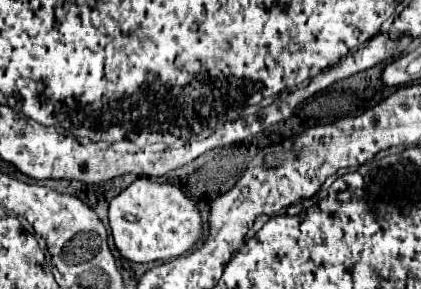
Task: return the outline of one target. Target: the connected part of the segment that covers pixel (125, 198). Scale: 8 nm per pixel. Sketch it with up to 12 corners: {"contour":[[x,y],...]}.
{"contour":[[139,177],[109,203],[121,257],[169,261],[201,235],[195,201]]}

